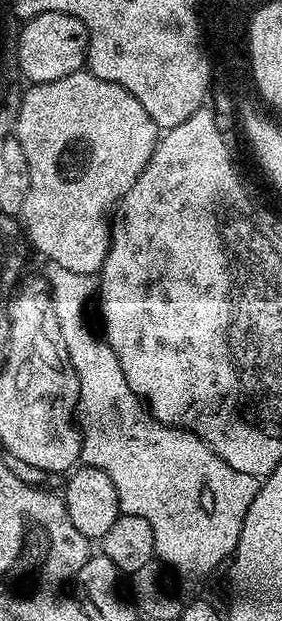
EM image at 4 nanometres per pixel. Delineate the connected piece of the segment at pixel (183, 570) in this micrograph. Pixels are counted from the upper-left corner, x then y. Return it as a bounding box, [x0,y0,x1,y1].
[43,263,258,580]

